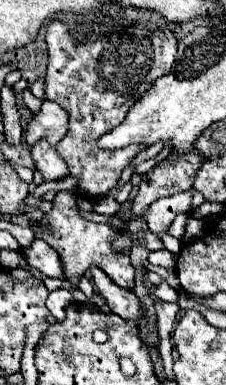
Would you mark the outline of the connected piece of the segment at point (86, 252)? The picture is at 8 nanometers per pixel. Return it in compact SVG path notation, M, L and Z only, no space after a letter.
M59 192L53 200L53 210L41 220L45 226L51 226L53 234L49 230L33 230L37 238L43 238L51 248L55 248L61 256L65 278L73 284L73 288L79 286L79 278L85 274L85 270L95 264L99 266L111 280L115 280L117 286L133 290L133 266L129 260L129 254L117 254L113 250L113 238L117 238L117 230L109 224L95 224L87 222L79 216L75 196L71 192Z

